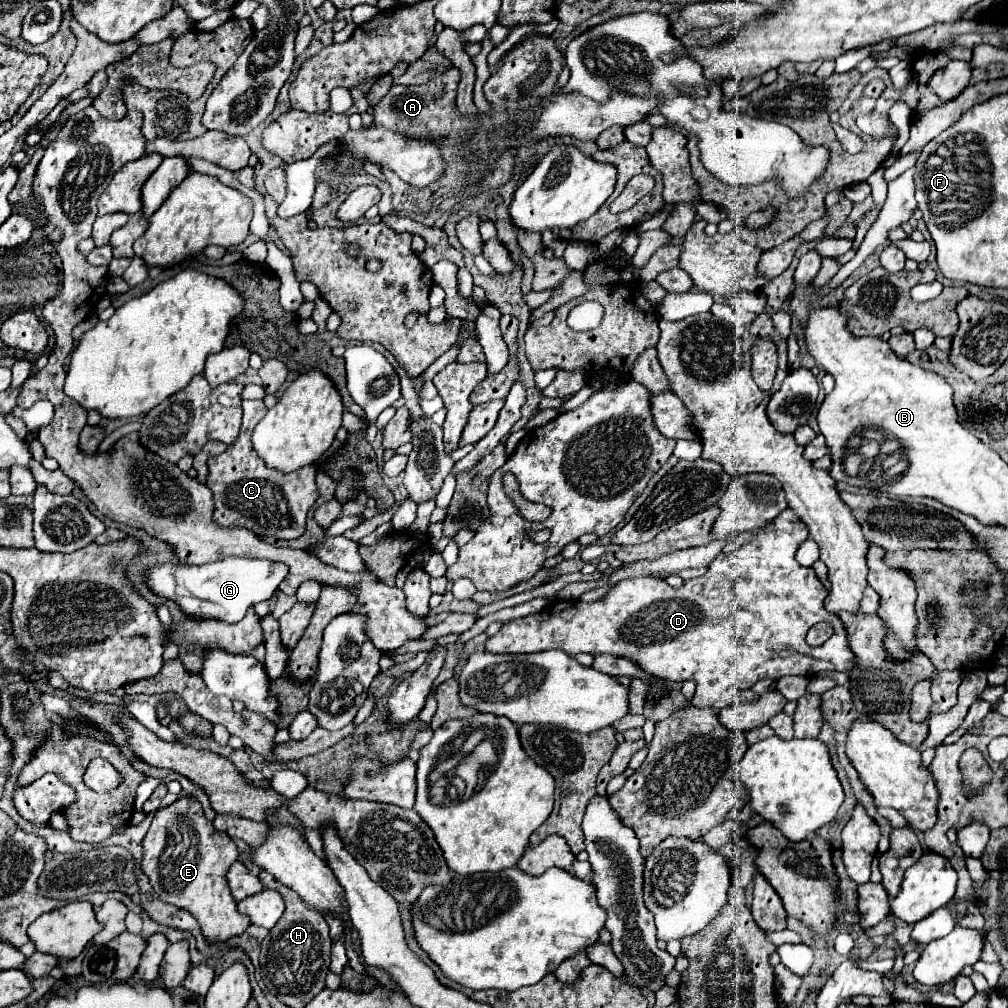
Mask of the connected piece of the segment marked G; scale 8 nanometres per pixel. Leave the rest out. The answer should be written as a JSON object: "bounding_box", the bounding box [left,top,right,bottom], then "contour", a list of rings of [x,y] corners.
{"bounding_box":[148,558,288,622],"contour":[[[224,558],[212,564],[162,564],[150,570],[148,586],[152,592],[172,598],[180,604],[184,614],[194,618],[216,618],[224,622],[238,622],[246,610],[262,600],[272,598],[288,570],[282,562],[254,560],[254,558]]]}

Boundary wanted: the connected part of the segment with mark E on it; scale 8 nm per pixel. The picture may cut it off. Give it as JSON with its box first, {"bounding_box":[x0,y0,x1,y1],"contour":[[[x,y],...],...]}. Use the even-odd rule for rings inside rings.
{"bounding_box":[142,796,250,940],"contour":[[[186,796],[160,808],[142,840],[142,848],[142,870],[148,874],[156,894],[164,902],[192,912],[208,940],[228,940],[230,936],[246,930],[250,918],[246,918],[246,914],[238,914],[238,902],[234,902],[226,882],[228,868],[240,856],[238,846],[230,836],[226,836],[226,832],[218,832],[212,826],[196,798]]]}

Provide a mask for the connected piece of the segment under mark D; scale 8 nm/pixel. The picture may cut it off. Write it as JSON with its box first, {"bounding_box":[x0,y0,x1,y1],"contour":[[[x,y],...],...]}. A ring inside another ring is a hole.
{"bounding_box":[486,508,854,710],"contour":[[[786,508],[778,518],[774,518],[774,524],[758,534],[752,542],[740,546],[734,554],[720,552],[704,576],[686,580],[682,588],[672,588],[666,580],[654,576],[622,580],[596,602],[556,602],[544,608],[540,614],[506,622],[496,636],[488,638],[486,652],[524,654],[558,648],[570,656],[578,652],[590,652],[592,656],[602,652],[624,656],[638,662],[648,674],[662,680],[696,680],[698,688],[694,694],[694,706],[710,706],[716,710],[734,704],[740,692],[748,690],[762,678],[778,680],[790,674],[814,676],[820,670],[846,672],[854,666],[854,654],[848,648],[846,630],[836,614],[826,612],[824,598],[828,592],[814,568],[804,568],[794,558],[798,544],[806,538],[808,528]],[[818,622],[830,622],[834,636],[822,646],[812,648],[806,644],[806,634]]]}

